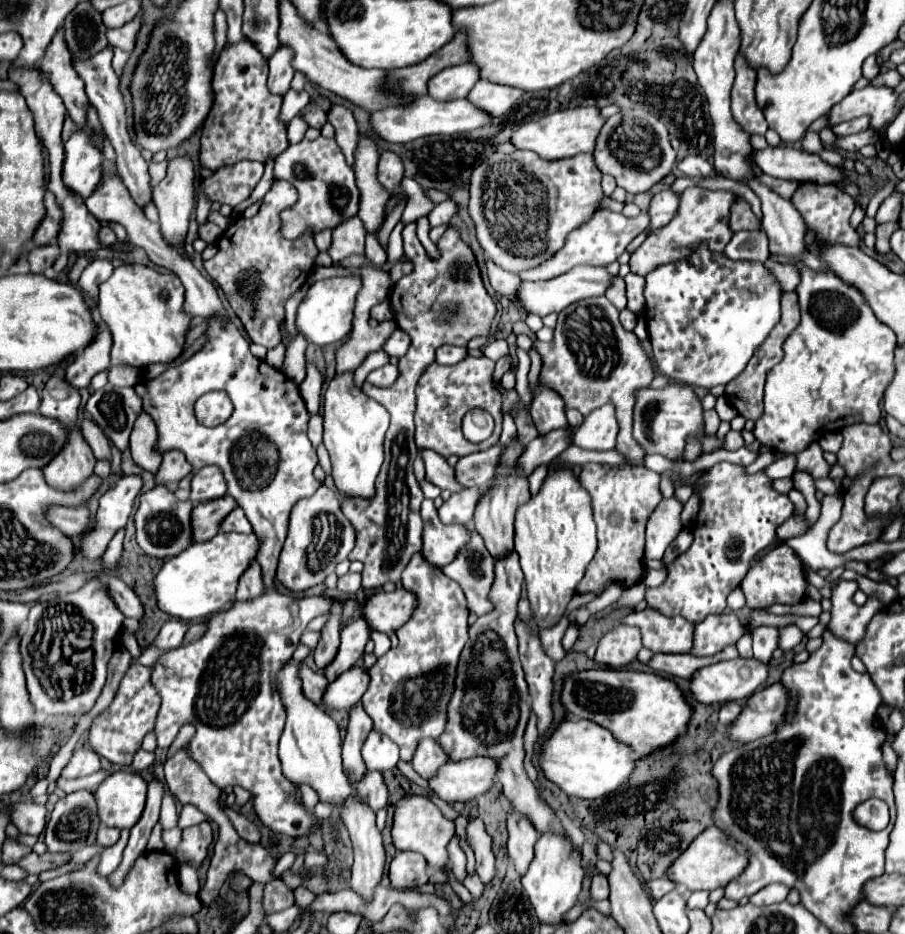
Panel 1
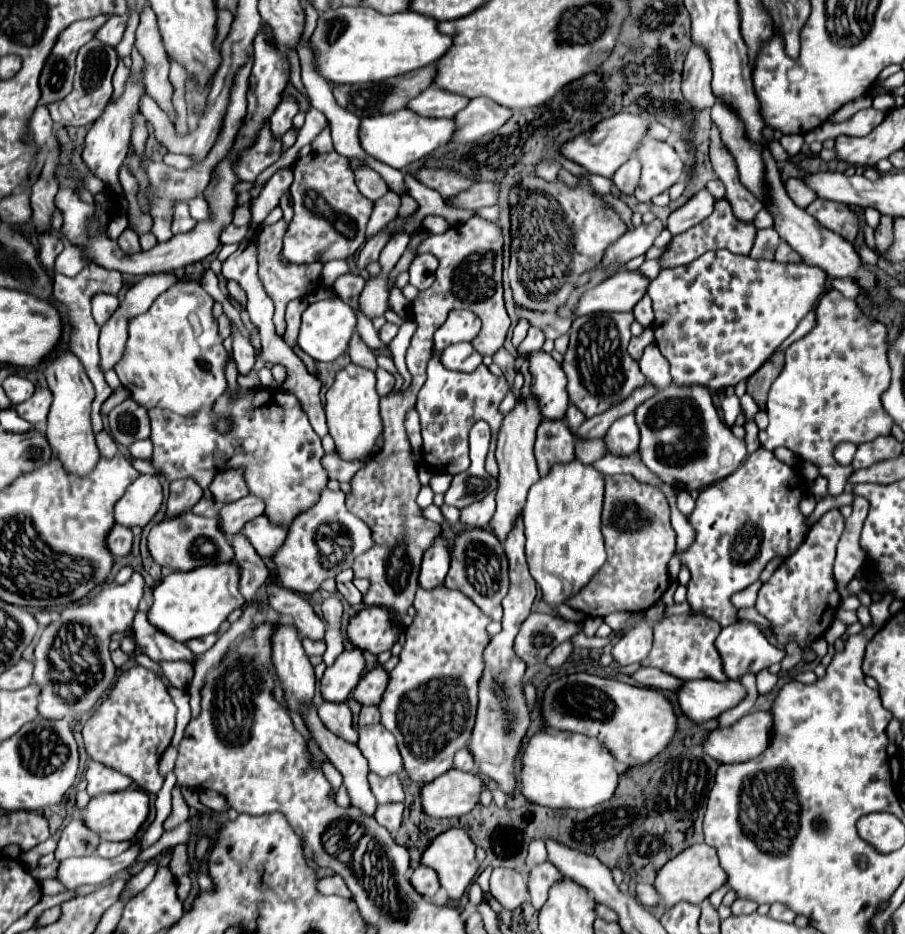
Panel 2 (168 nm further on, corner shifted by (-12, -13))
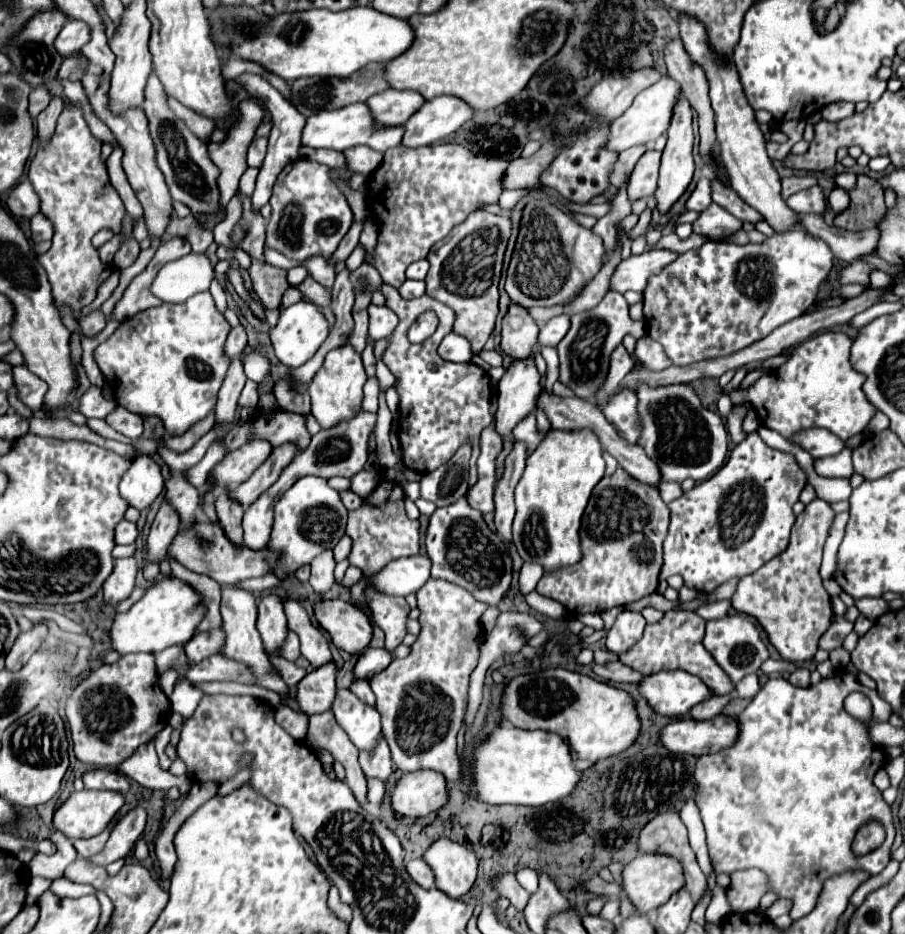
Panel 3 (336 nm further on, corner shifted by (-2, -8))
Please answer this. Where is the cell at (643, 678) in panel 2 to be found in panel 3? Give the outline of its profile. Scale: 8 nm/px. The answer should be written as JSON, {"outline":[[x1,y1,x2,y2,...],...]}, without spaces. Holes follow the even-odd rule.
{"outline":[[621,661,615,663,607,663,607,665,595,665,593,663,593,671,599,675,599,679,603,681,623,681,623,683,639,683,643,679,641,673,637,673,635,669,623,665]]}

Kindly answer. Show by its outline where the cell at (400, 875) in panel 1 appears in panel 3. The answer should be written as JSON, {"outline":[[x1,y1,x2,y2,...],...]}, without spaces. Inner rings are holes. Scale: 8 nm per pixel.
{"outline":[[413,859,407,863,407,873,411,875,411,879,421,885,423,889,431,889,435,879,433,879,433,871,431,867,423,861,423,859]]}

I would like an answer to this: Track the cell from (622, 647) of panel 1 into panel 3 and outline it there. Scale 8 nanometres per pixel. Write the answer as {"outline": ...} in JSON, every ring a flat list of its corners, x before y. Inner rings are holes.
{"outline":[[621,611,617,615,615,625,607,633,605,647,611,653,617,653,617,655,625,653,627,649,631,649,643,637,643,629,645,629,645,619,643,619,641,613,637,613,637,611]]}

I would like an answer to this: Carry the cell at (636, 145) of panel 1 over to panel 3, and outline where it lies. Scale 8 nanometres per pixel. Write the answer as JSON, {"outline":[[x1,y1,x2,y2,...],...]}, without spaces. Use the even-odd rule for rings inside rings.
{"outline":[[647,149,641,155,627,185,627,193,631,201,651,197,655,193,657,177,659,177,659,161,661,161,661,151,657,149]]}

